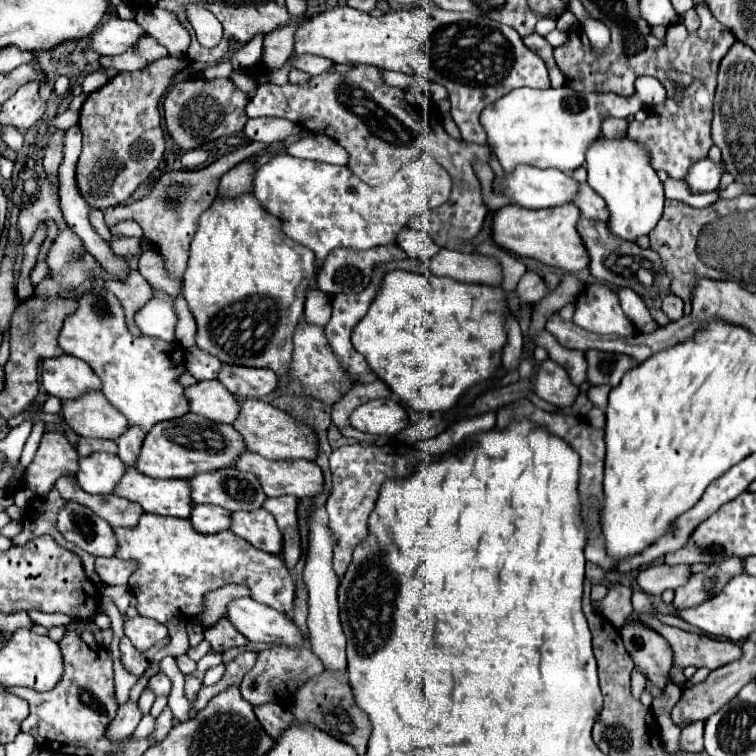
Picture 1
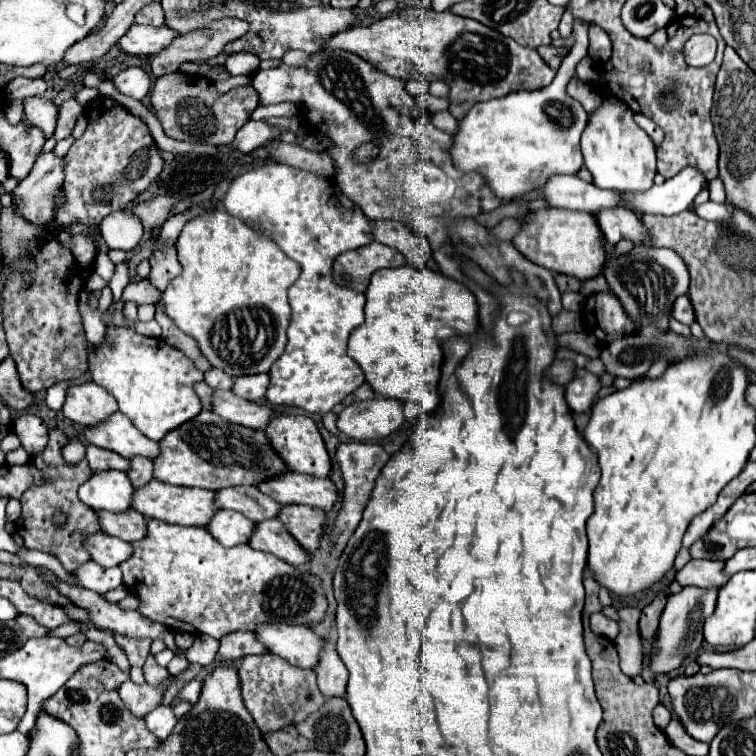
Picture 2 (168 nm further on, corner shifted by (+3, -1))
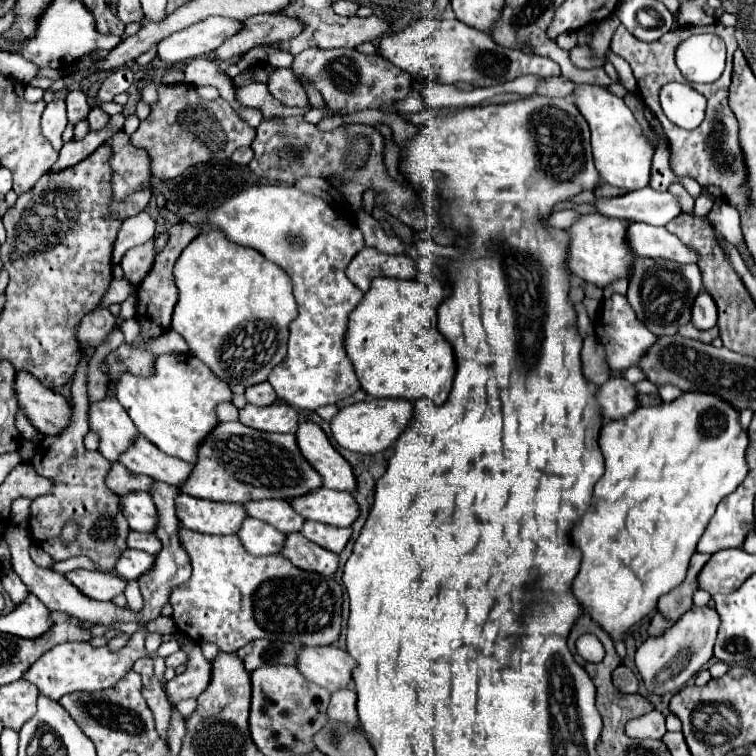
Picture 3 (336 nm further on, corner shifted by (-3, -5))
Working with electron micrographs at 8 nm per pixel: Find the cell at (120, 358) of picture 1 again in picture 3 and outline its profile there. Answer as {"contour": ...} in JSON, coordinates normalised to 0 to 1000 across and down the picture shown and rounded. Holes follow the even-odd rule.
{"contour":[[[226,467],[205,472],[202,496],[197,499],[163,491],[152,501],[152,525],[171,546],[181,570],[205,586],[205,591],[226,604],[258,612],[261,586],[266,586],[287,560],[284,536],[290,530],[306,530],[306,515],[261,472],[250,467]]]}

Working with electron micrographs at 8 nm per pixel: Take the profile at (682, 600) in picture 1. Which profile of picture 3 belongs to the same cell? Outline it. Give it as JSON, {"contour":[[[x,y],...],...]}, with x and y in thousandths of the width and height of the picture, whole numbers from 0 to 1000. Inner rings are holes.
{"contour":[[[917,800],[882,835],[877,835],[869,843],[858,843],[843,858],[843,866],[840,866],[840,877],[853,911],[866,919],[877,919],[882,914],[888,917],[898,914],[940,872],[951,827],[954,827],[951,811],[943,803]]]}

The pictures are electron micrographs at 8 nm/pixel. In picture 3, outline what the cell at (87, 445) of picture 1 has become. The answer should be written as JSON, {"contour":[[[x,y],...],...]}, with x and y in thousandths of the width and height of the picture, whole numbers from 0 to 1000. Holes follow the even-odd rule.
{"contour":[[[149,612],[144,626],[139,628],[139,639],[149,652],[163,655],[168,649],[197,649],[197,644],[202,642],[202,634],[192,628],[176,628],[160,612]]]}

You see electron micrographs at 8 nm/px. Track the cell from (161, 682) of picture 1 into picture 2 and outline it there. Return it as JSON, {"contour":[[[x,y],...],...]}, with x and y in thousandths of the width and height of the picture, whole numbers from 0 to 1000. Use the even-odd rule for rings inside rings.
{"contour":[[[197,866],[194,869],[194,874],[192,874],[192,880],[189,880],[189,890],[192,890],[192,898],[194,898],[194,903],[213,903],[213,898],[218,898],[224,890],[221,890],[221,885],[216,885],[216,882],[210,882],[208,880],[208,874],[205,874],[205,869],[202,866]]]}

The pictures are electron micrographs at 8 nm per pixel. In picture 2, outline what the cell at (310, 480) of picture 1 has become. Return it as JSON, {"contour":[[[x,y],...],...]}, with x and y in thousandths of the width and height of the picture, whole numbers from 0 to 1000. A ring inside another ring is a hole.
{"contour":[[[380,623],[366,634],[348,636],[340,642],[340,647],[372,668],[409,668],[427,676],[440,673],[448,660],[438,634],[422,634],[390,623]]]}

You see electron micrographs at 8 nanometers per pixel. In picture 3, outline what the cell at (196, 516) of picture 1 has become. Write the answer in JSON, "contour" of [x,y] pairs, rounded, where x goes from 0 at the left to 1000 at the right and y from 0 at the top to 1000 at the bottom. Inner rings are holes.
{"contour":[[[327,684],[313,702],[313,710],[324,729],[329,729],[332,734],[366,734],[372,729],[377,708],[356,692]]]}

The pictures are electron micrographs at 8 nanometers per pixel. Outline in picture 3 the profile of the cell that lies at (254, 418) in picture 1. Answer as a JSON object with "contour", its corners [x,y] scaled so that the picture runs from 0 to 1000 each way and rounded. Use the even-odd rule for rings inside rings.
{"contour":[[[411,557],[396,560],[390,578],[398,594],[398,602],[425,628],[427,644],[462,649],[462,652],[470,647],[470,631],[467,631],[464,615],[443,597],[443,591],[435,586],[433,575],[419,560],[411,560]]]}

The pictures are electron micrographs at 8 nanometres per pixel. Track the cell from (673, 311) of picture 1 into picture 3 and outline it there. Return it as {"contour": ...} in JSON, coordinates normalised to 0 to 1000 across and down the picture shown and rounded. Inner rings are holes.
{"contour":[[[927,385],[917,401],[914,411],[914,427],[925,435],[940,435],[948,427],[948,406],[943,403],[940,390],[935,385]]]}

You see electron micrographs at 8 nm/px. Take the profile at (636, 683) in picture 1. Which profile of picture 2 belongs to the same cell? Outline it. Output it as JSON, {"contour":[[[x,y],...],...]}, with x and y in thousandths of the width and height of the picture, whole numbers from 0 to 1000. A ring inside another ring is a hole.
{"contour":[[[843,803],[819,806],[819,840],[813,845],[821,888],[832,896],[840,896],[851,885],[851,851],[845,840],[845,816],[848,808]]]}

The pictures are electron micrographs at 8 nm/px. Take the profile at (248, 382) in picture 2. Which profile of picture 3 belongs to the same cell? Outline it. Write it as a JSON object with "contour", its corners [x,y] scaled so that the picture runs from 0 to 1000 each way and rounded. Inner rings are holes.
{"contour":[[[348,504],[348,507],[340,507],[340,509],[332,509],[324,515],[324,525],[332,536],[358,536],[366,530],[366,522],[358,512],[356,504]]]}

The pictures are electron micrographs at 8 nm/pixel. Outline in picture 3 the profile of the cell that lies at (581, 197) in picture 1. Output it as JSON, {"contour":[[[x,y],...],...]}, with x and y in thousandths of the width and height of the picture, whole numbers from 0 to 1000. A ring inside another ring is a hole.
{"contour":[[[835,295],[829,300],[829,324],[845,340],[888,343],[896,348],[922,348],[922,335],[903,324],[880,300],[864,300],[856,295]]]}

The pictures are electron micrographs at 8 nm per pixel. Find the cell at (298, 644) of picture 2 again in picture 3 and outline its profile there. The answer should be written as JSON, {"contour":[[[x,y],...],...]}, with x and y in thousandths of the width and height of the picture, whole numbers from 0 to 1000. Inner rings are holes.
{"contour":[[[398,856],[393,864],[393,885],[403,898],[430,909],[433,914],[446,914],[446,909],[464,906],[467,874],[462,864],[443,856]]]}

